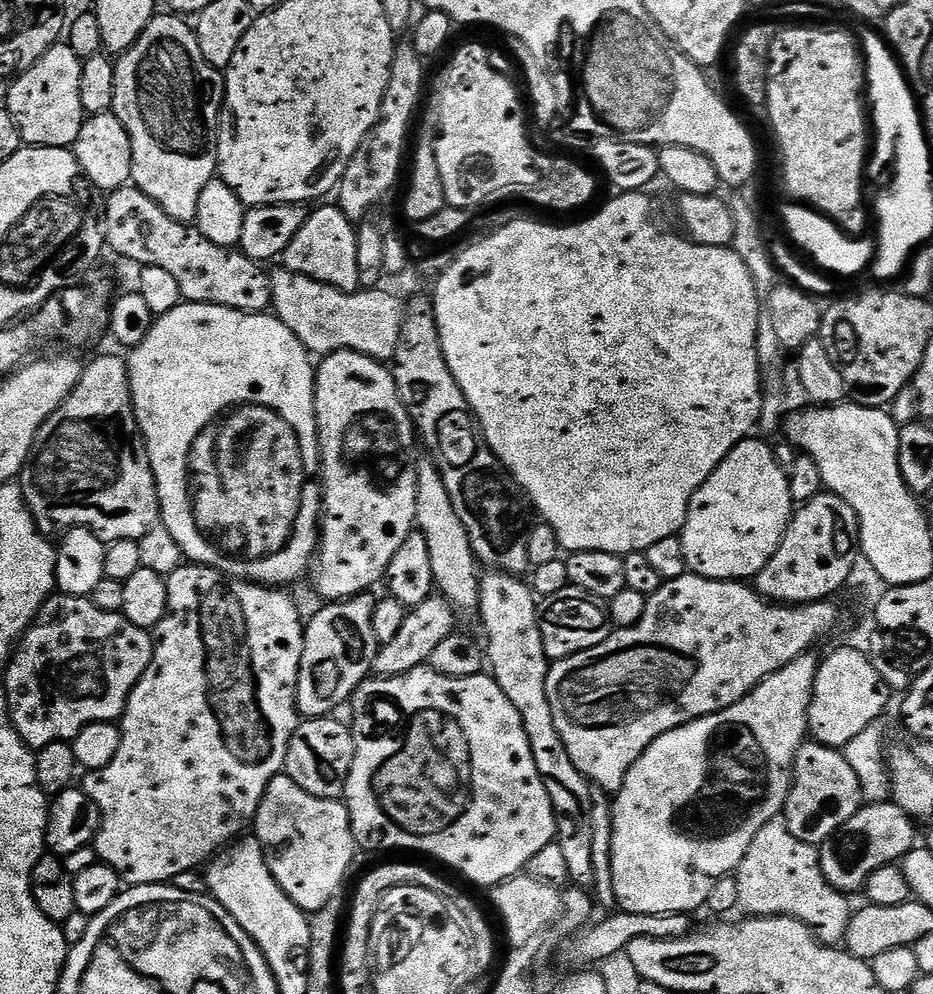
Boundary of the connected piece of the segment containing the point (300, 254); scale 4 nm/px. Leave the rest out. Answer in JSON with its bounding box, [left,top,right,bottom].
[282,206,360,292]

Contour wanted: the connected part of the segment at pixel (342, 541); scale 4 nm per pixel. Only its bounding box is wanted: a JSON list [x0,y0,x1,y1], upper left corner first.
[314,350,420,602]

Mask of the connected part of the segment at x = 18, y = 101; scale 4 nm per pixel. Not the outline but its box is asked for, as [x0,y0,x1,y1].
[8,42,86,148]

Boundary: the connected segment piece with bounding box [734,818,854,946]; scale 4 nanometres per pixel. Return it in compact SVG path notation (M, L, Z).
M777 818L766 822L754 838L746 858L734 873L738 882L740 908L749 917L789 916L808 925L822 944L840 946L852 920L854 905L845 893L834 890L822 872L820 854L815 844L807 844L788 826L788 821Z

